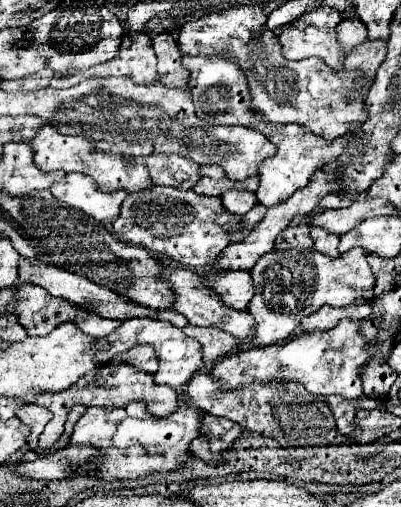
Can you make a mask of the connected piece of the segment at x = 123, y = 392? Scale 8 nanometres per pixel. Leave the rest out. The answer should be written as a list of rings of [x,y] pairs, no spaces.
[[[107,365],[95,367],[93,371],[89,371],[87,375],[83,375],[73,387],[61,391],[61,393],[47,393],[47,395],[37,397],[35,403],[47,407],[53,414],[52,422],[49,422],[45,426],[41,437],[39,437],[39,447],[41,447],[41,449],[49,449],[49,447],[61,437],[61,433],[63,433],[63,423],[65,423],[67,413],[69,413],[69,409],[71,409],[73,405],[81,403],[81,405],[85,405],[85,407],[95,405],[95,407],[115,409],[115,407],[123,407],[123,405],[127,405],[127,403],[131,403],[131,401],[145,401],[145,403],[149,405],[149,411],[151,411],[155,417],[167,417],[167,415],[171,415],[171,413],[177,409],[177,393],[175,393],[171,387],[167,387],[167,385],[157,385],[157,383],[153,381],[153,375],[143,373],[143,371],[137,371],[137,369],[129,367],[129,365],[121,365],[115,373],[111,373]]]

